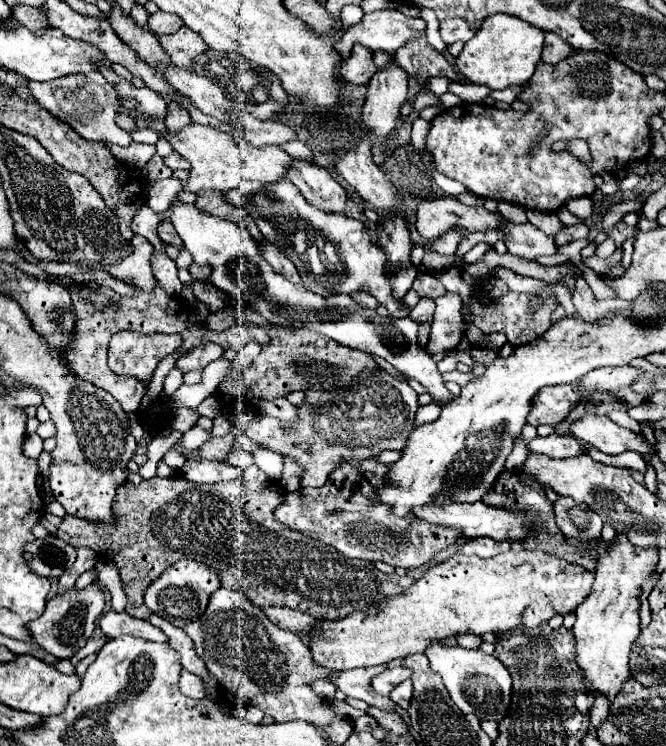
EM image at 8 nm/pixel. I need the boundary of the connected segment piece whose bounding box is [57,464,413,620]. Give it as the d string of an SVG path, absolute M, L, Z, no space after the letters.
M255 464L245 468L237 480L217 484L191 484L179 474L165 480L155 476L151 480L143 480L137 488L131 482L119 486L113 502L113 512L119 520L117 526L91 524L85 520L75 520L73 516L65 516L57 536L71 546L89 546L97 554L113 558L113 562L119 566L123 590L127 594L125 612L135 618L147 618L151 614L151 610L143 602L145 588L165 568L183 558L191 558L195 562L203 562L215 568L221 574L221 586L245 592L249 600L259 608L287 606L303 610L317 620L339 620L343 616L349 616L353 610L363 608L363 598L367 600L367 604L373 604L383 596L403 594L411 586L413 580L409 576L387 576L379 572L373 562L343 558L335 548L319 544L319 540L311 540L311 536L303 536L301 532L283 528L283 524L273 518L273 510L281 504L283 496L285 490L269 480Z

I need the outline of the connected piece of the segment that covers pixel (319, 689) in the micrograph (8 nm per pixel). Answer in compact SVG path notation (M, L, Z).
M315 680L315 682L311 682L311 688L317 696L323 696L323 698L331 698L337 692L337 688L329 680Z

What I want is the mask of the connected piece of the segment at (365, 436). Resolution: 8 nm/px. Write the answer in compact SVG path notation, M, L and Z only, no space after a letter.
M373 368L357 372L349 384L351 388L343 386L307 394L307 402L297 408L297 420L293 422L255 418L245 434L263 448L295 458L303 466L301 486L323 486L333 468L341 460L351 458L355 448L373 448L373 454L387 448L403 450L415 430L415 410L419 408L417 392L407 384L405 376Z

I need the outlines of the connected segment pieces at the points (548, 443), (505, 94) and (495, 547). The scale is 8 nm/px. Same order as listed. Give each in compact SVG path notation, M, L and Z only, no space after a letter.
M551 434L547 438L537 436L535 440L529 442L531 452L535 454L547 454L551 458L569 458L569 456L579 456L585 452L583 444L573 438L573 436L561 436L561 434Z
M523 84L523 86L511 86L511 88L507 88L507 90L495 90L495 92L491 92L489 96L495 98L495 100L503 100L503 102L513 104L513 102L517 100L519 92L523 92L527 86L529 86L529 84Z
M473 538L469 540L463 548L459 548L459 554L477 554L477 556L483 556L483 558L489 558L489 556L495 556L495 554L501 554L501 552L507 552L511 548L509 542L495 542L491 538Z

